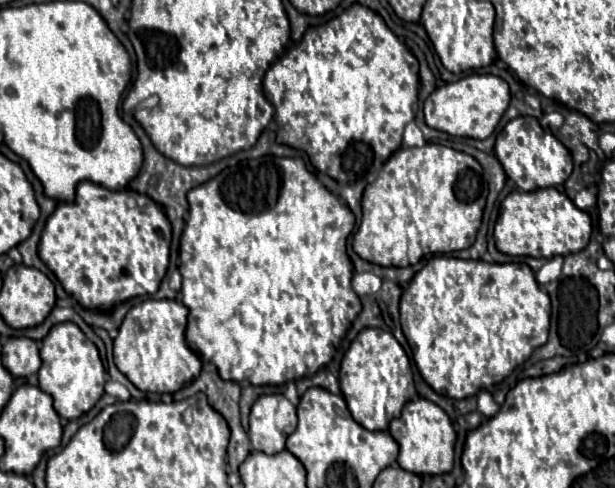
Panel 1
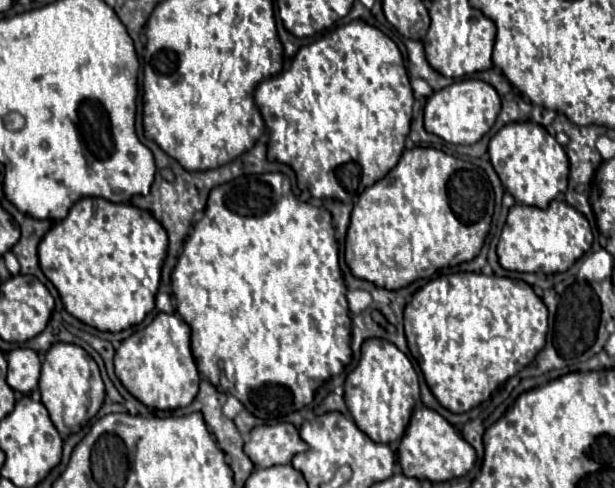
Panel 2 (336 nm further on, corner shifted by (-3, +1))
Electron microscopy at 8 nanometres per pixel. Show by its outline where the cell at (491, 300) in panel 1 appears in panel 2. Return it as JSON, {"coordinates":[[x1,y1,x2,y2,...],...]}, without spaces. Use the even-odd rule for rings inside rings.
{"coordinates":[[481,272,441,274,419,288,405,306,405,336,413,358,425,376,427,386,435,398,449,412,467,412,485,402,491,392,507,378,525,368,535,354,545,346,547,334,547,306,523,280,505,276,485,276]]}

